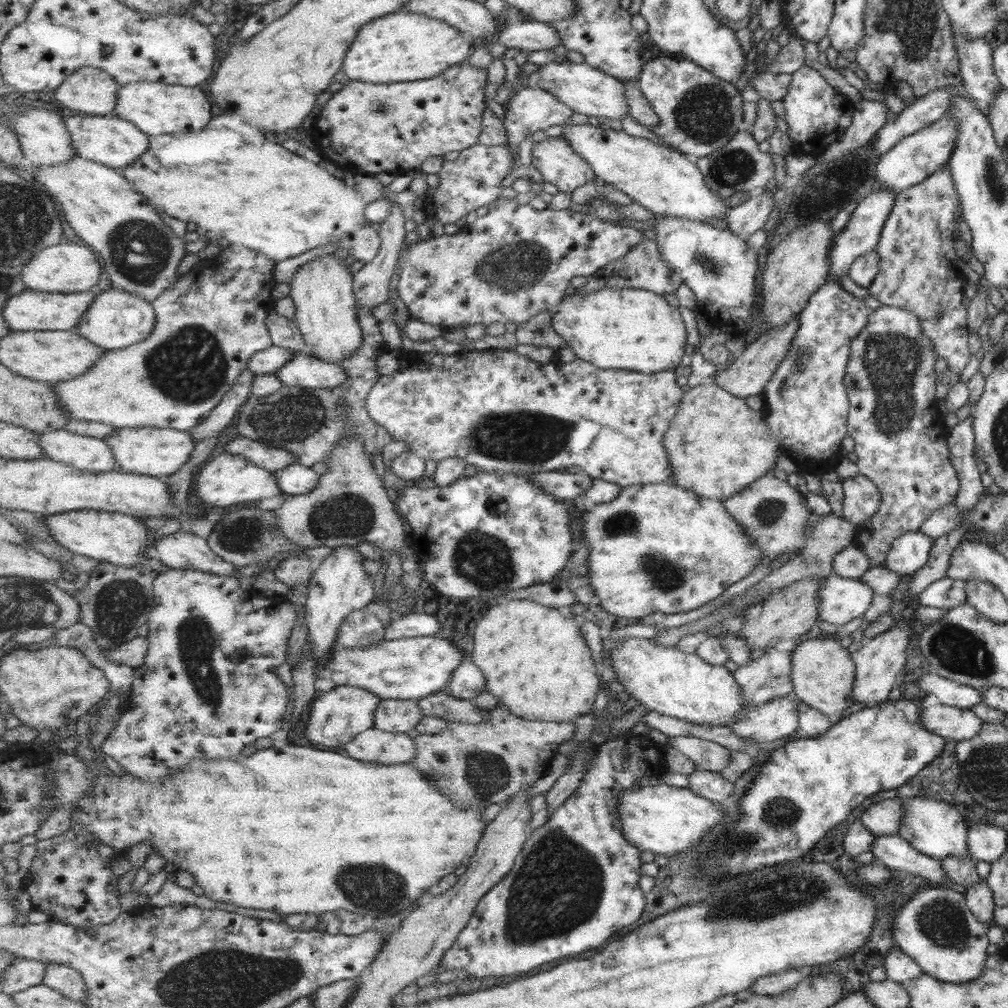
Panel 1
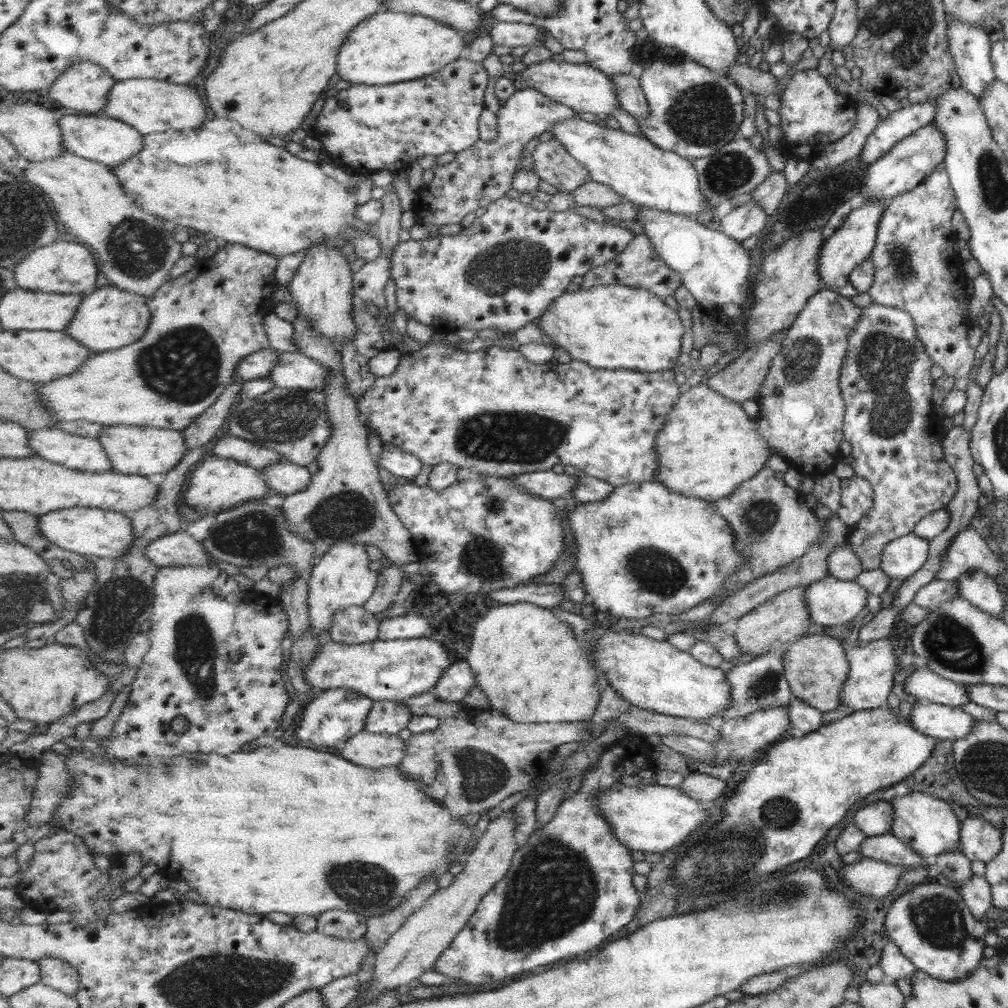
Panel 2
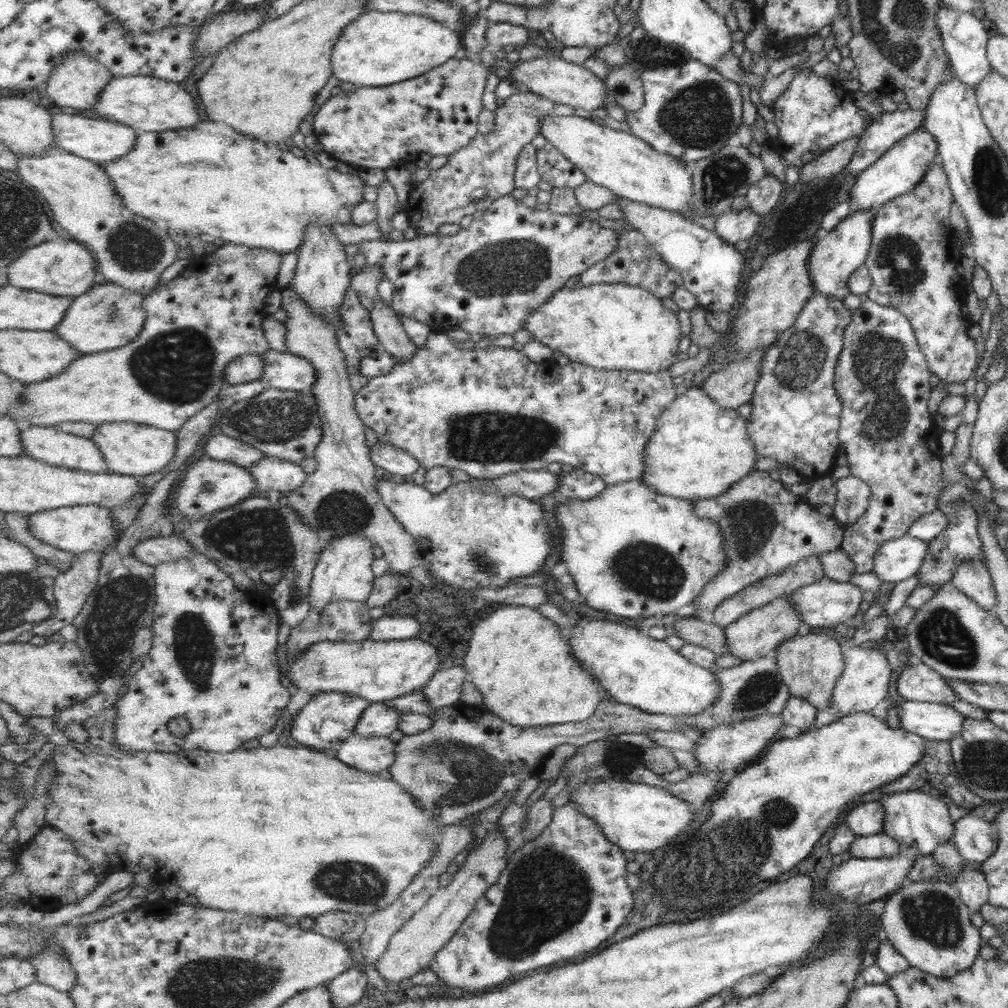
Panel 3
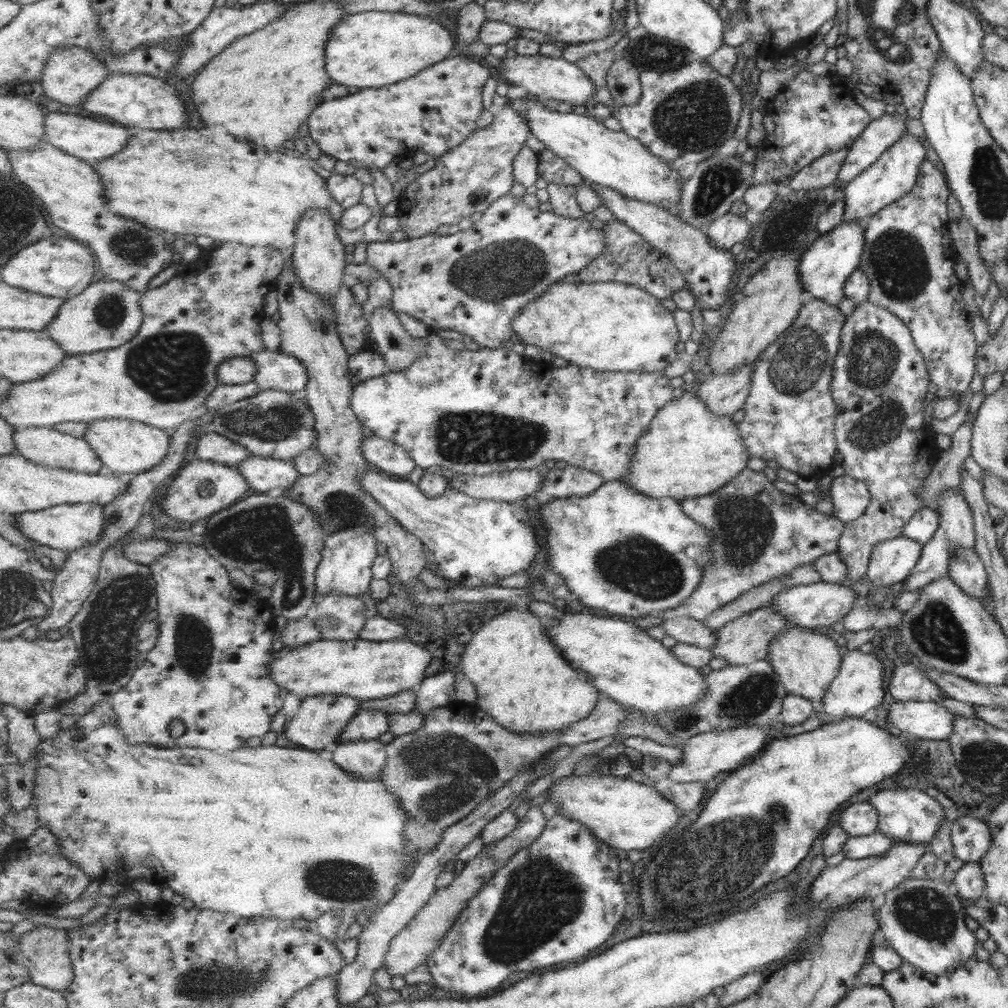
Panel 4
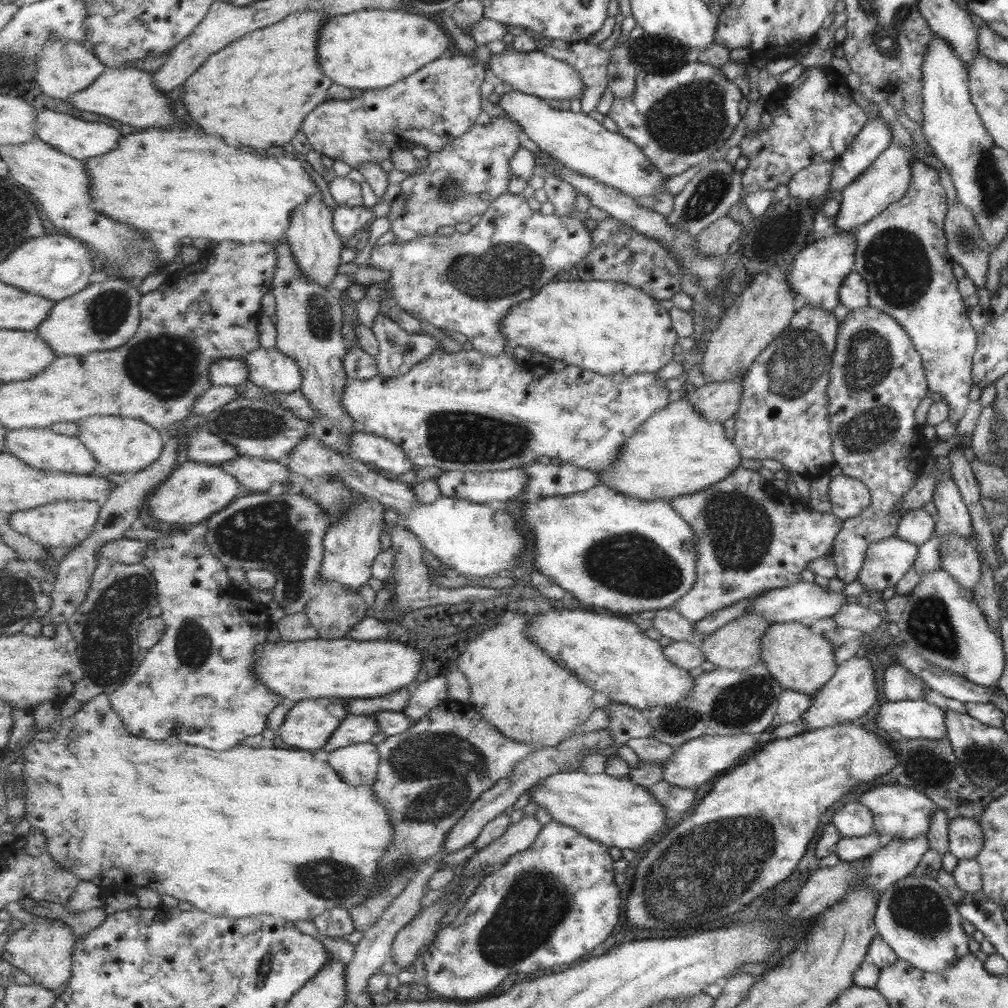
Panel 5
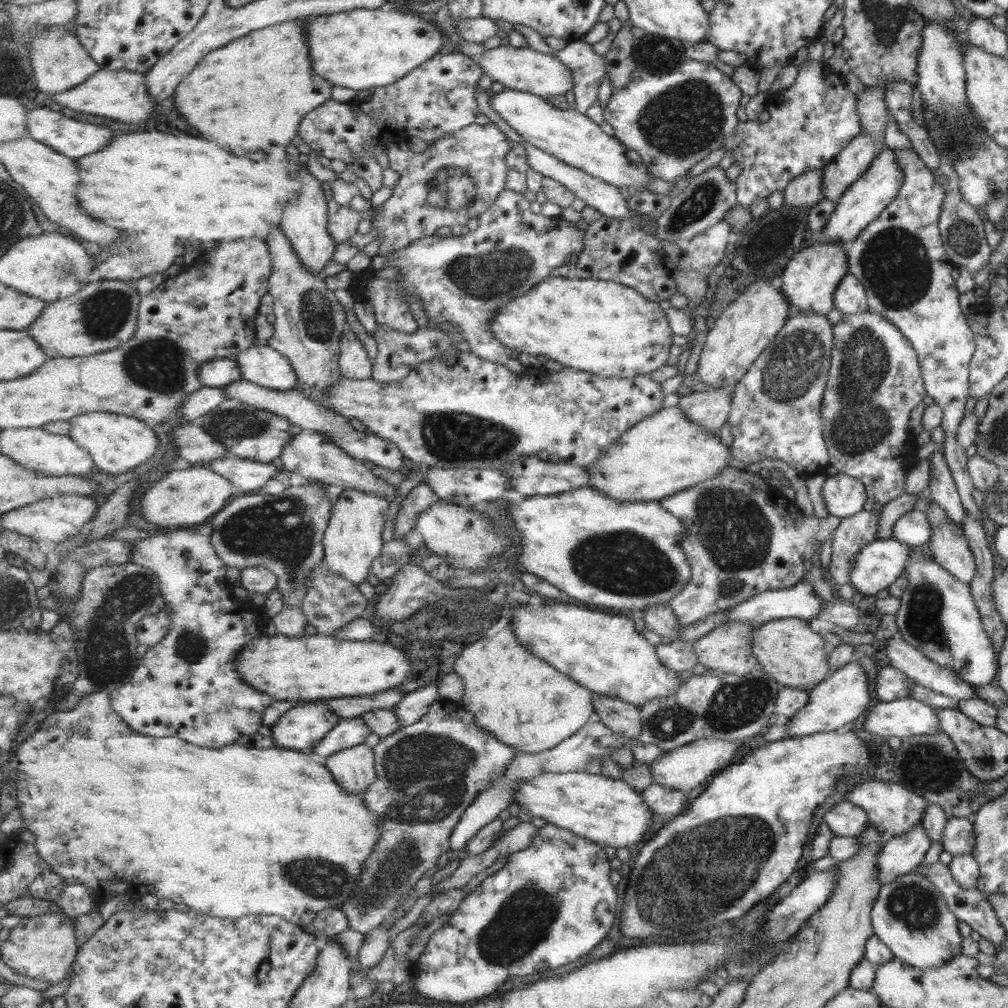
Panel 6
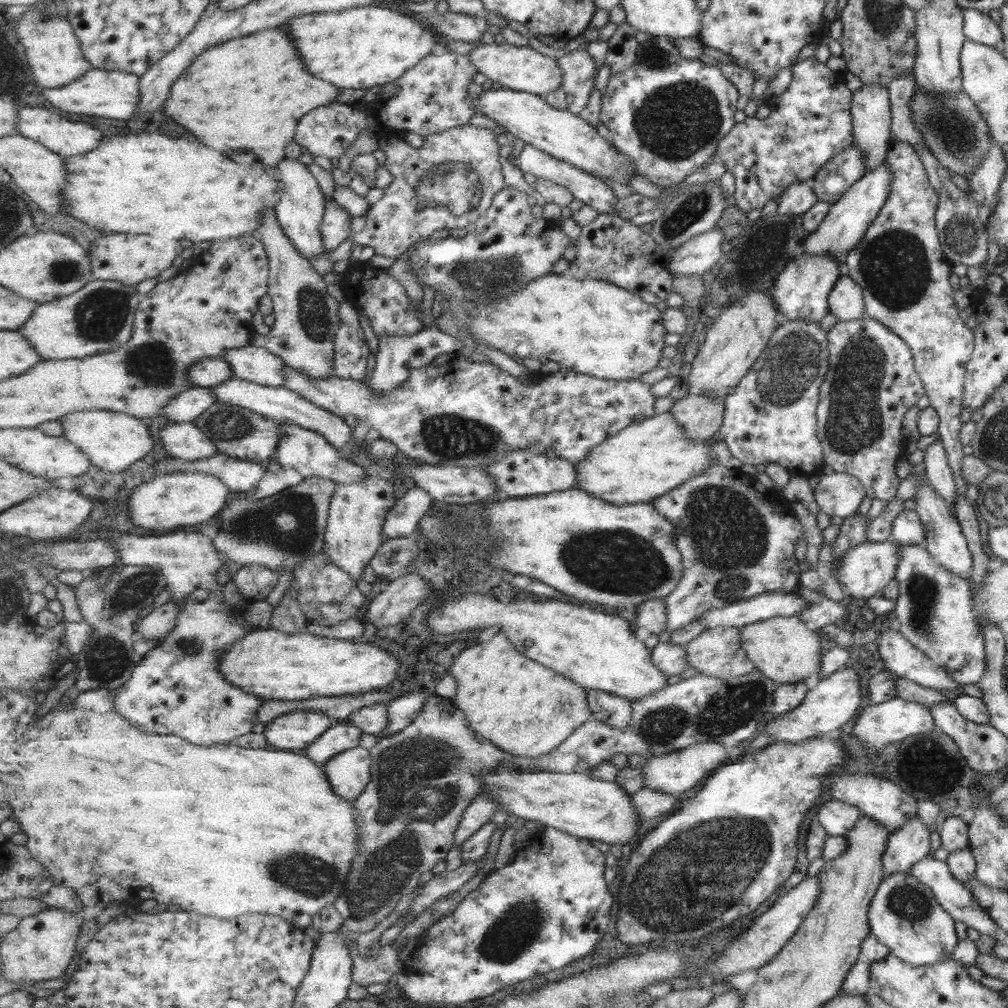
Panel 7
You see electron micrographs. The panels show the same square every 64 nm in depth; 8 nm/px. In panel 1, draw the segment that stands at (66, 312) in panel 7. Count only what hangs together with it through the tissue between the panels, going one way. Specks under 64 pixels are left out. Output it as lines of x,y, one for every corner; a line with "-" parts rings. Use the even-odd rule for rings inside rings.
111,287
97,294
94,303
88,308
87,316
76,326
75,332
93,344
112,351
143,342
155,331
156,322
156,309
152,303
142,296

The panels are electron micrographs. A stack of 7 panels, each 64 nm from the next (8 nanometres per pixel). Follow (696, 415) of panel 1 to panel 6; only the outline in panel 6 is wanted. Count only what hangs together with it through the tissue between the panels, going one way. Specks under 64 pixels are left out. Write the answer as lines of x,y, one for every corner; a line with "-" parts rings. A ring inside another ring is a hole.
675,405
661,409
637,423
623,438
616,440
595,464
586,469
591,472
592,483
589,487
603,490
607,497
619,501
660,502
669,496
685,492
695,484
713,480
712,476
719,475
732,456
731,447
719,441
718,433
706,432
696,421
689,420
680,406

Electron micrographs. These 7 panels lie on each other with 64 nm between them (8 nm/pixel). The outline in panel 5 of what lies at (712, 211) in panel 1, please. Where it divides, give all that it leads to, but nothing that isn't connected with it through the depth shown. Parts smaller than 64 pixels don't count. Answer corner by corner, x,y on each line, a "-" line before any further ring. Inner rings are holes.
521,91
501,93
498,104
524,128
525,134
542,152
549,153
564,166
614,186
633,198
666,192
665,180
671,176
661,172
635,141
619,132
610,132
583,110
572,112
556,109
541,97

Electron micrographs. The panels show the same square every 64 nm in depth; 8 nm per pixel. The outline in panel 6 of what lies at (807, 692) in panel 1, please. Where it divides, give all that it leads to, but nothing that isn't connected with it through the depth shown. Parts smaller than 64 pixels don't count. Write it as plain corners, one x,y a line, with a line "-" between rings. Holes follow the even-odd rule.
785,618
757,626
757,630
753,630
751,649
756,664
783,687
807,691
809,684
816,685
831,672
827,664
828,656
823,651
823,639
811,632
808,623
803,620

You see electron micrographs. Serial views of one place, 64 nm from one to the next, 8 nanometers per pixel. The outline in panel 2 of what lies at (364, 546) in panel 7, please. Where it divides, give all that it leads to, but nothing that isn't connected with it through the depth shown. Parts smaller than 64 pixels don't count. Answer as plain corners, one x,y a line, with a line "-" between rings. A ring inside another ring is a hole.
349,541
342,545
331,546
313,567
309,579
308,605
310,628
318,637
330,634
337,611
344,611
345,607
351,605
364,606
373,596
380,572
370,567
371,560
365,546
365,544
353,544

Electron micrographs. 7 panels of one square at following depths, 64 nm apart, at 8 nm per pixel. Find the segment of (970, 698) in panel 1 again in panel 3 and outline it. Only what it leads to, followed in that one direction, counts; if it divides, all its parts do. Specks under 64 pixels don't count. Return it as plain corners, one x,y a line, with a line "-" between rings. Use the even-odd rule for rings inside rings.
923,663
906,665
897,677
895,692
906,701
947,705
958,699
948,687
945,678

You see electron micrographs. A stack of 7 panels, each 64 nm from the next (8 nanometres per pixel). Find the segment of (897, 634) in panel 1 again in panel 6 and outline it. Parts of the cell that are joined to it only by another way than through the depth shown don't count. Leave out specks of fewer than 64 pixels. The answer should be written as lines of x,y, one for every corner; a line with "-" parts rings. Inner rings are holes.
856,662
833,669
813,689
809,689
807,702
790,719
787,719
787,736
797,738
815,732
829,732
847,727
869,704
867,677

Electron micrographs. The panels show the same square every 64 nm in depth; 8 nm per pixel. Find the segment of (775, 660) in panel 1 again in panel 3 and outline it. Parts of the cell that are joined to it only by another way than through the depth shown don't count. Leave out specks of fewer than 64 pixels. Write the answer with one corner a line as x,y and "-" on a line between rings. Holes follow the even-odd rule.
773,655
758,657
751,661
741,661
729,668
713,670
720,683
720,696
708,710
692,715
677,715
680,724
696,726
696,728
712,729
719,724
729,724
753,718
758,714
780,714
790,693
779,680
778,670

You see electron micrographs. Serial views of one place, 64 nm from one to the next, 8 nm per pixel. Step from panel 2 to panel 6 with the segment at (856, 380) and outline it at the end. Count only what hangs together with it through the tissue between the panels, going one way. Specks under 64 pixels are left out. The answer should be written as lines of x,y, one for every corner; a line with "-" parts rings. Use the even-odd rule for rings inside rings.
865,311
858,312
852,315
843,315
842,319
832,326
832,347
830,350
830,363
827,373
827,378
825,381
825,390
822,392
821,404
820,404
820,415
822,418
822,435
825,441
825,448
827,449
827,454
829,455
828,464
833,466
838,473
846,474
855,478
857,481
861,482
861,485
865,488
865,493
867,494
867,499
873,503
878,503
880,509
876,512
873,508
870,512
860,511
853,514
851,517
844,519
837,526
836,530
833,530
831,538
831,560
829,560
829,565
827,566
827,572
835,580
837,585
845,584
848,582
848,572
853,566
853,558
857,556
857,552
861,548
865,547
865,544
874,542
877,540
877,520
879,520
879,514
881,514
881,508
885,506
885,503
889,503
893,498
899,497
904,492
905,487
905,476
906,473
916,464
915,450
920,442
919,439
913,437
907,431
907,420
909,420
909,411
921,402
921,399
926,395
923,381
920,377
919,365
917,364
916,352
911,348
909,341
888,321
885,320
881,315
877,313

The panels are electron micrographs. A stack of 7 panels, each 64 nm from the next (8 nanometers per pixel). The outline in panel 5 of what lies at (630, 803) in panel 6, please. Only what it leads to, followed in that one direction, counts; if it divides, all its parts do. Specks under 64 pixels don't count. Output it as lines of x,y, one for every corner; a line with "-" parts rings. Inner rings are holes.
580,770
560,772
532,786
530,794
532,795
530,801
545,808
552,817
551,820
559,820
563,824
568,824
584,833
585,836
609,847
615,846
623,849
643,846
655,838
660,838
673,824
671,820
668,820
668,809
654,796
649,787
637,784
627,776
617,778
605,773
587,774

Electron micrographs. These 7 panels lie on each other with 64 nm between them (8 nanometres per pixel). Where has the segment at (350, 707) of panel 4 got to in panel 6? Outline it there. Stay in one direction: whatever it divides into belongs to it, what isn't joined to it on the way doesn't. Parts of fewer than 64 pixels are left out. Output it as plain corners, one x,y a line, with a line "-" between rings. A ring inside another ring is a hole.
324,699
303,701
283,714
278,723
271,727
270,742
276,742
279,747
285,749
308,752
313,750
340,720
340,716
328,707

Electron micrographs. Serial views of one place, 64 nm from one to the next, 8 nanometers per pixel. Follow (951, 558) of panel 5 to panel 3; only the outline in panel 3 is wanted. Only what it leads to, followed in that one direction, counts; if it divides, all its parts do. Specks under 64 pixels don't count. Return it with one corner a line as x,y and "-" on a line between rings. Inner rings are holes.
965,562
953,569
949,582
982,609
993,612
996,596
987,569
978,562

